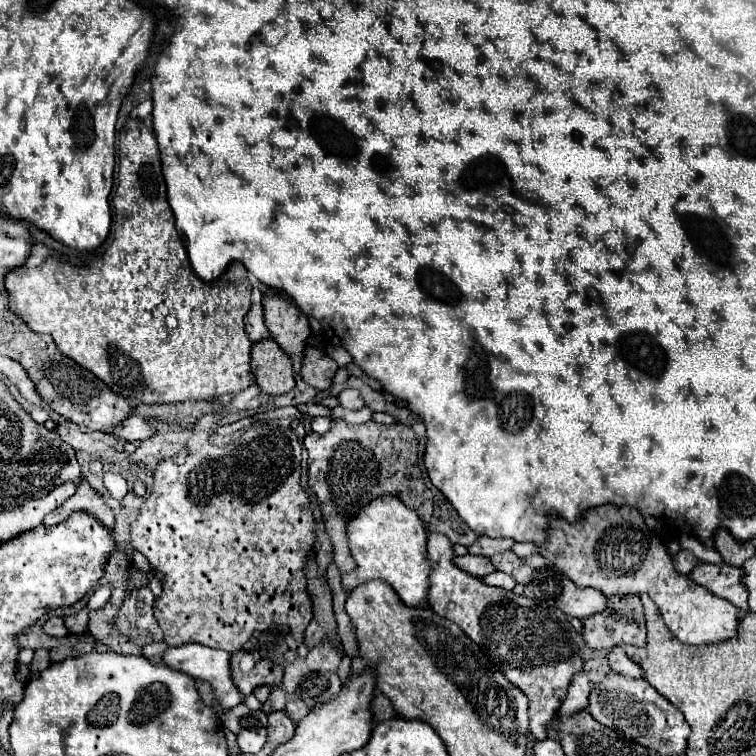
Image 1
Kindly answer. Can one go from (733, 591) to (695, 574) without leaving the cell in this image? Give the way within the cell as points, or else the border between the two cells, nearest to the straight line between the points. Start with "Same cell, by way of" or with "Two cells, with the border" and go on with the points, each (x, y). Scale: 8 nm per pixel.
Same cell, by way of (730, 592)

